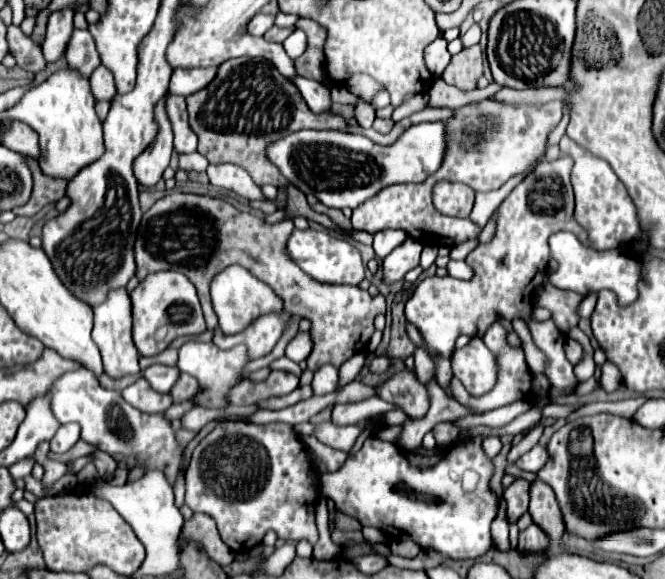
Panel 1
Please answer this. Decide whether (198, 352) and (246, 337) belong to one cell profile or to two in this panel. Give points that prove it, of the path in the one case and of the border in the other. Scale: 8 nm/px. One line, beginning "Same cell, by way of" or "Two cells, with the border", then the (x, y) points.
Two cells, with the border (213, 342), (221, 350), (232, 350), (237, 346), (245, 346), (249, 361)

